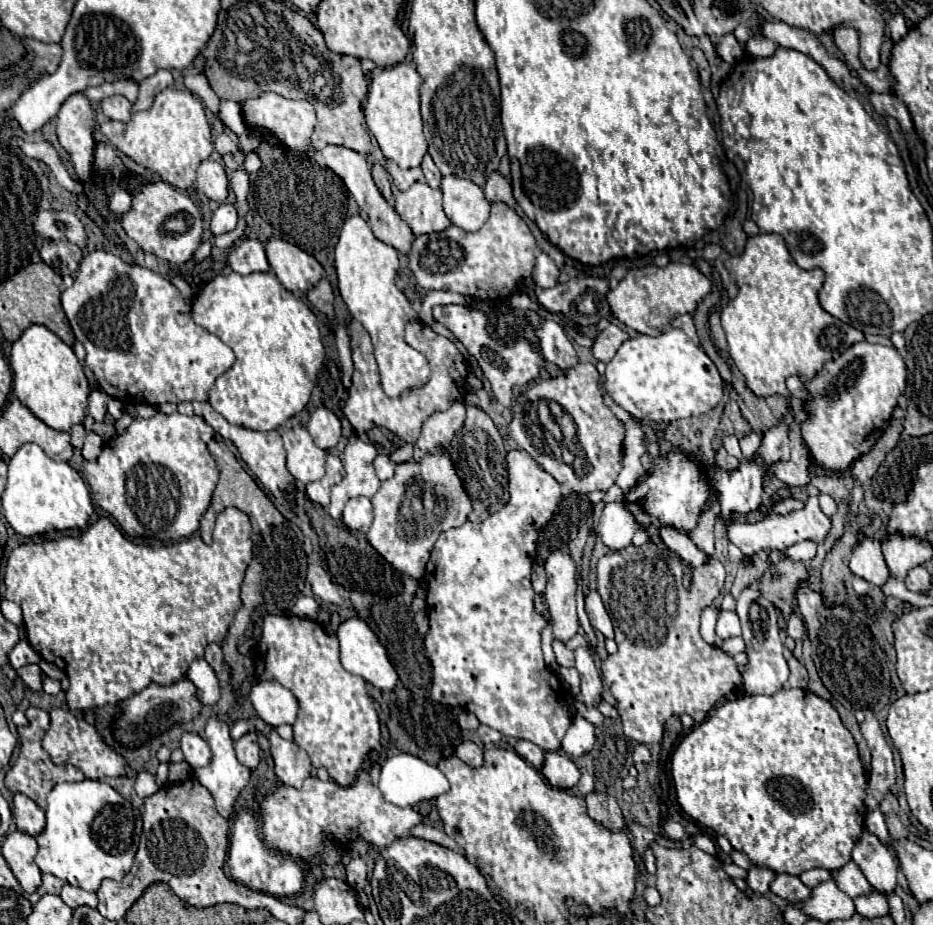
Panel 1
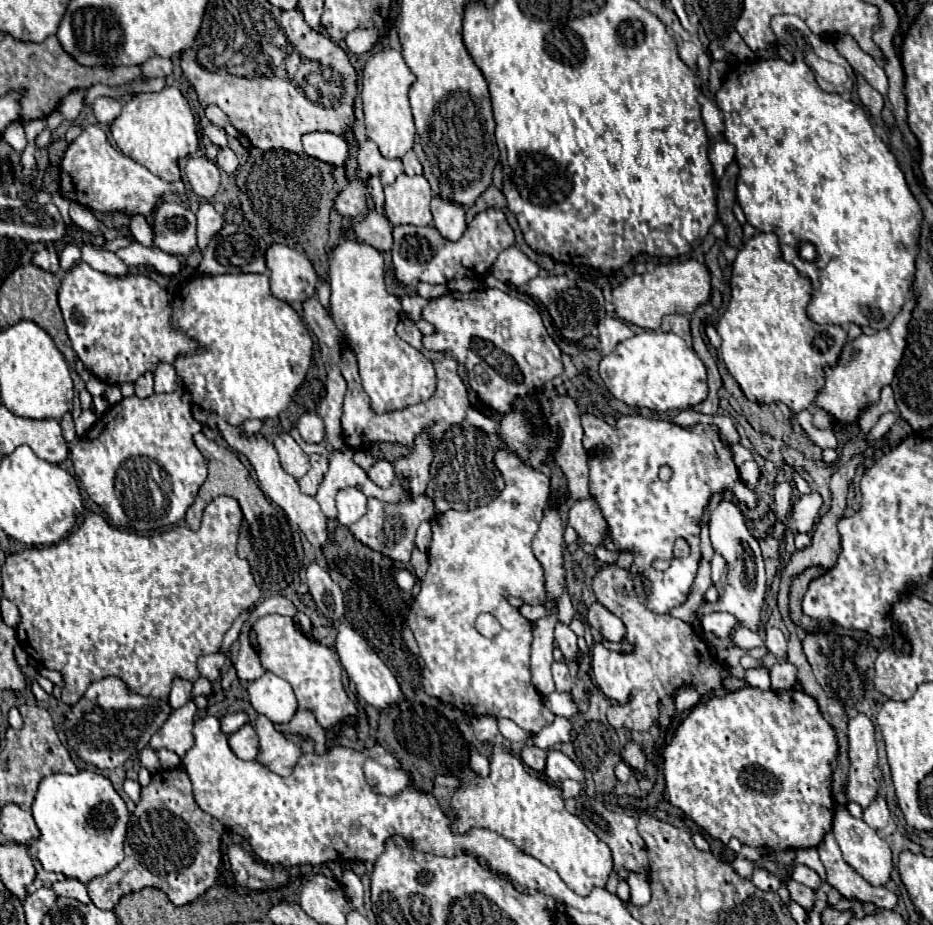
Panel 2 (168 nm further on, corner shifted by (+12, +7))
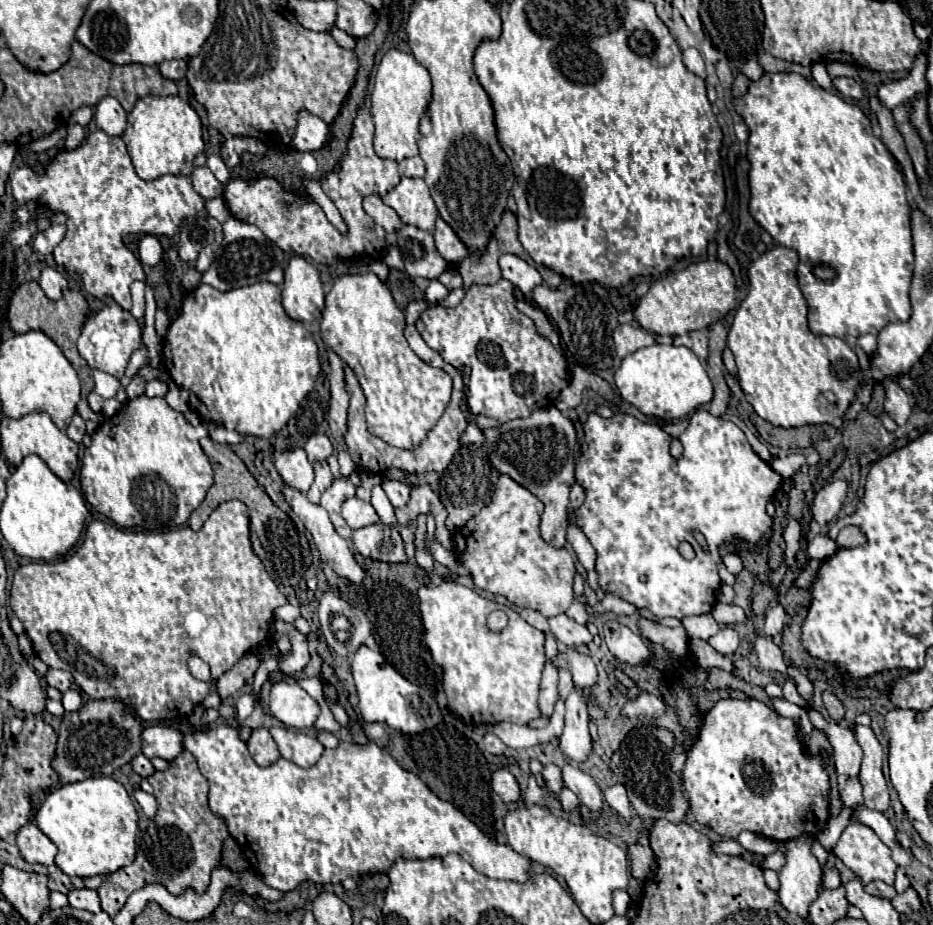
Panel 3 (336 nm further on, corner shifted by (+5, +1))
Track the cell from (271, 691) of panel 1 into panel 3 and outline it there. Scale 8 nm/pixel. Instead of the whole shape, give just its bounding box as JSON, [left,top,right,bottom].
[270,682,320,730]

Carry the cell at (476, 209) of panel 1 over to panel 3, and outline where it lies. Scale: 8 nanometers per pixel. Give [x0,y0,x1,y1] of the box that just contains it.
[434,218,468,268]

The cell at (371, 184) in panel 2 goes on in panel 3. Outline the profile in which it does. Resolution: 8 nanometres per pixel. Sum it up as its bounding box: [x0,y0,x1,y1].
[364,194,402,232]

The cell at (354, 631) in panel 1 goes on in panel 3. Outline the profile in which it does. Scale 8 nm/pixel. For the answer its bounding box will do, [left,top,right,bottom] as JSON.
[352,646,442,734]

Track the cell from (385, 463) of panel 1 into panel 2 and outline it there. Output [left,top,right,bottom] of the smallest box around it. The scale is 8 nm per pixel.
[369,460,395,488]

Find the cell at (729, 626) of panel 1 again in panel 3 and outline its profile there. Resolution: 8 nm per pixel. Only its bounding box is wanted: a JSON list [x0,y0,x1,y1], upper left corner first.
[708,626,740,654]

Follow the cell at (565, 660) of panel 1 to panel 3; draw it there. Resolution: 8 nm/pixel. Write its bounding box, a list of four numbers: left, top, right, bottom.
[560,690,590,762]

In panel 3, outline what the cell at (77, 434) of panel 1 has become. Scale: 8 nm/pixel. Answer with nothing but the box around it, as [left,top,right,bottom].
[66,412,86,444]

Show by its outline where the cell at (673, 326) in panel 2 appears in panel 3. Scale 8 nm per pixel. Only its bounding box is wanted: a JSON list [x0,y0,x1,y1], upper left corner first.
[674,330,708,362]

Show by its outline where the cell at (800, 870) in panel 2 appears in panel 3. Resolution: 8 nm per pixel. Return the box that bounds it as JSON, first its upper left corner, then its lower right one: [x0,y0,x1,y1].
[822,866,840,888]

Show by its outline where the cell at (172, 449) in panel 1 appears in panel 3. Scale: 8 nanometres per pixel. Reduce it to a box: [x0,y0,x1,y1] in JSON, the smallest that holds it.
[80,396,214,530]

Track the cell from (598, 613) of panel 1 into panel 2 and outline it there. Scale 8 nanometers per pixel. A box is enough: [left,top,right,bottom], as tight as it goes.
[587,602,625,642]

